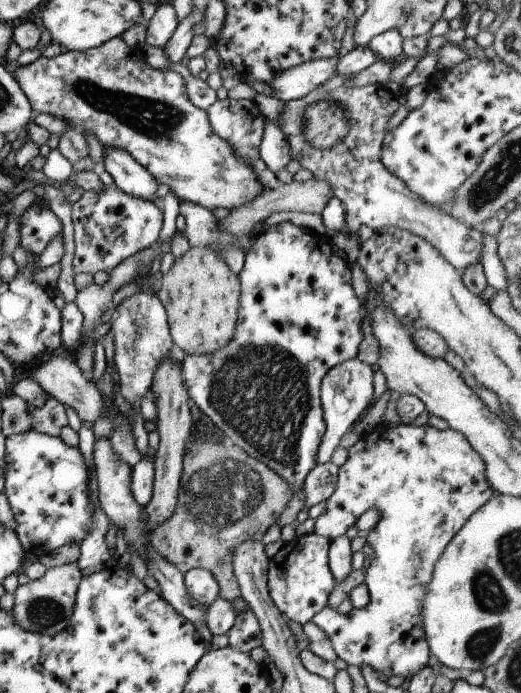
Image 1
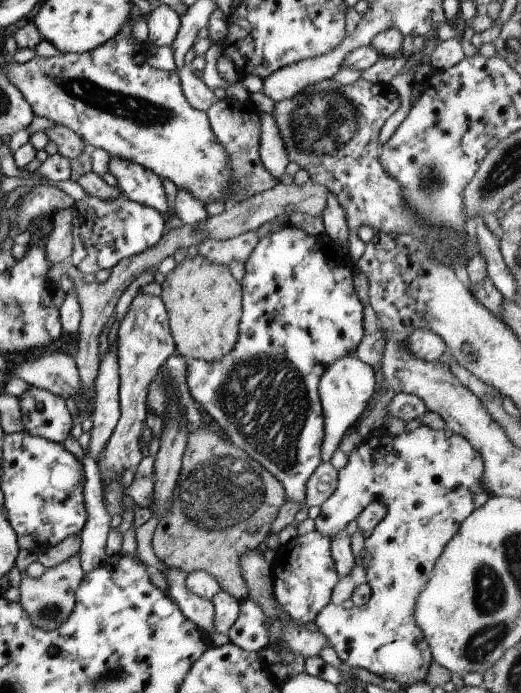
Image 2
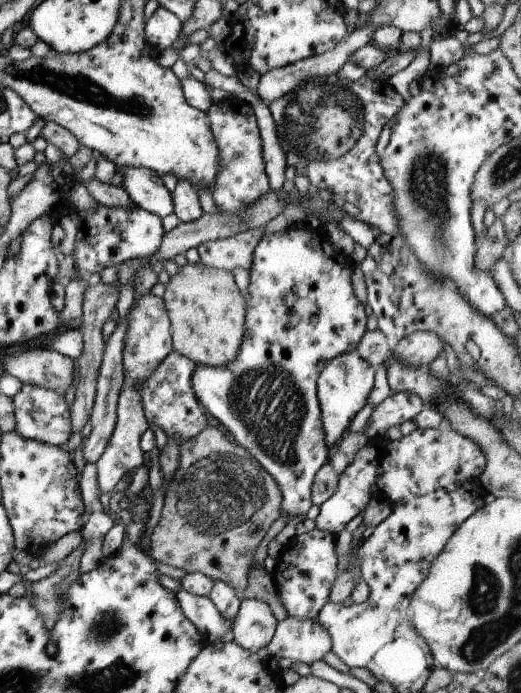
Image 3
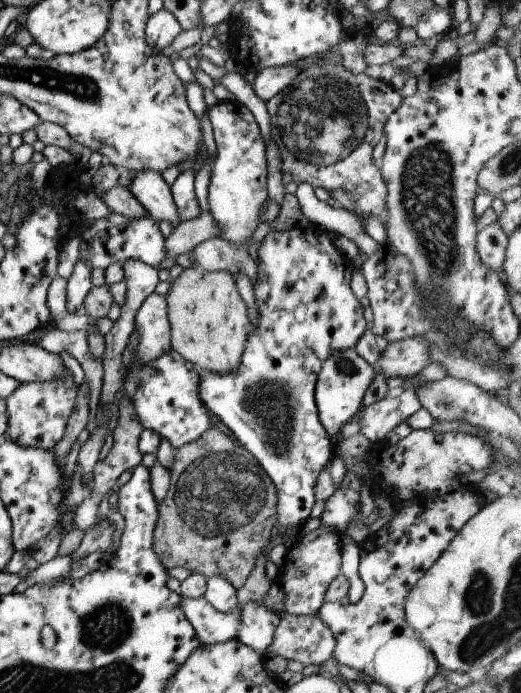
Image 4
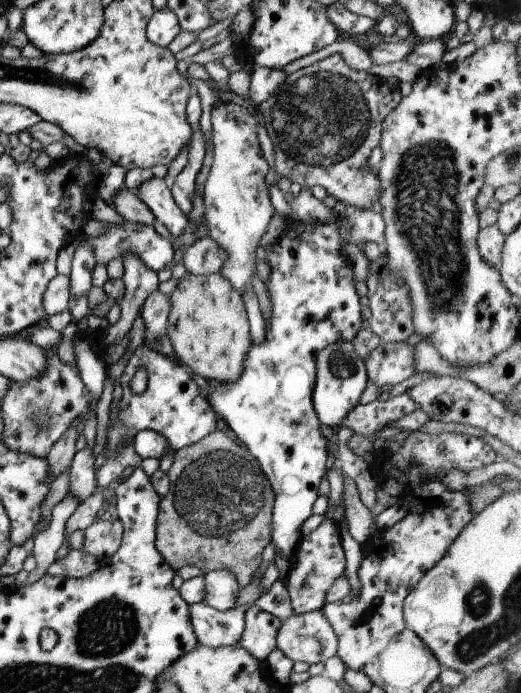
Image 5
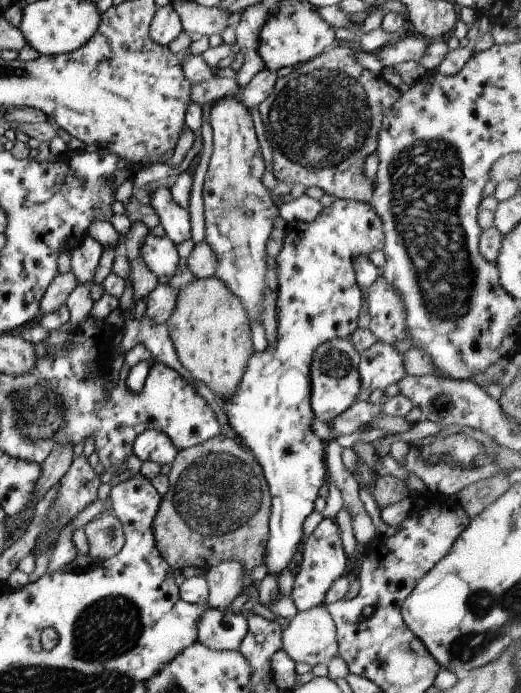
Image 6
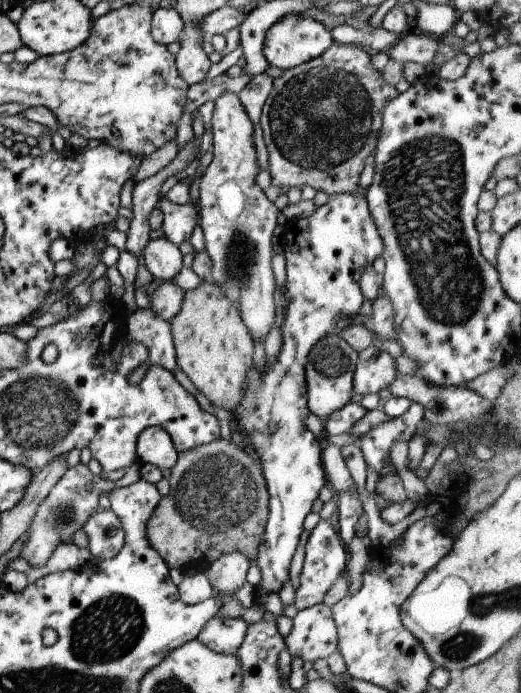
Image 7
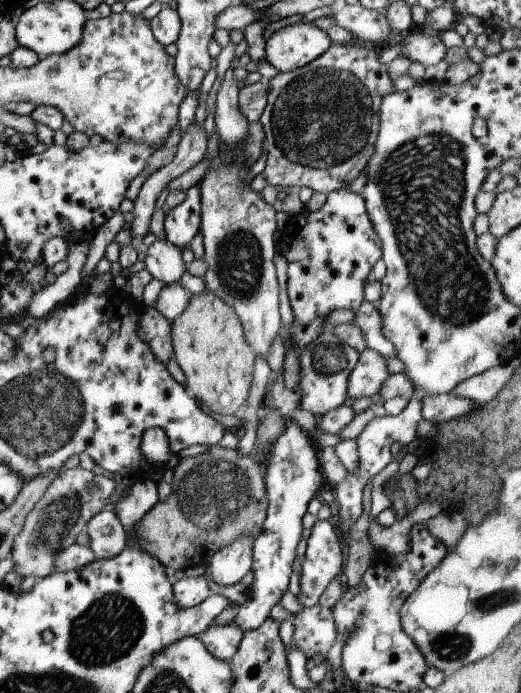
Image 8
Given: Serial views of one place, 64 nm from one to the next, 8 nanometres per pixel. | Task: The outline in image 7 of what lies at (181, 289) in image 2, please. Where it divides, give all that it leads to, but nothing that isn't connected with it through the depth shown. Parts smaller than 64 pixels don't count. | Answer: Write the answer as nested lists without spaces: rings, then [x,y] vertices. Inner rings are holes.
[[[205,280],[194,290],[186,291],[180,312],[170,321],[172,340],[180,369],[188,379],[216,407],[232,412],[238,408],[246,392],[246,374],[253,365],[254,344],[238,308],[226,298],[218,284]]]

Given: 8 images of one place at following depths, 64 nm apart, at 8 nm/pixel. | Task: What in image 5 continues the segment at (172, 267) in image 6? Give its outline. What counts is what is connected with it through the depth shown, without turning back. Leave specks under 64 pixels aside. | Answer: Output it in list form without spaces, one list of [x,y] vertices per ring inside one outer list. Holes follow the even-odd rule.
[[[126,221],[122,222],[122,224],[106,223],[106,230],[104,230],[102,236],[93,238],[84,235],[84,239],[94,248],[96,263],[104,264],[104,266],[108,265],[110,260],[114,260],[116,256],[123,258],[126,254],[136,254],[148,268],[159,273],[160,270],[168,269],[169,264],[171,266],[176,253],[172,242],[162,238],[153,226],[146,224],[128,223]]]

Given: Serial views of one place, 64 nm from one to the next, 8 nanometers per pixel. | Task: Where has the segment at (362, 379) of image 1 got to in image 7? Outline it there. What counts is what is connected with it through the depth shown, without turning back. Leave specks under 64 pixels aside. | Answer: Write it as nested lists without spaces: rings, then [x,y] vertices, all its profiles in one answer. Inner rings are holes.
[[[338,335],[326,336],[318,340],[308,352],[308,362],[304,378],[306,378],[307,406],[310,413],[326,420],[332,412],[344,408],[354,395],[352,386],[354,370],[357,366],[359,353],[342,340]]]

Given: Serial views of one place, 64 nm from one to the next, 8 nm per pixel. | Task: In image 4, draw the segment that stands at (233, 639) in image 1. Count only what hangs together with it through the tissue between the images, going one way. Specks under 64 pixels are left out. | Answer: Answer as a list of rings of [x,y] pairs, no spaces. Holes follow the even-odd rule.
[[[251,601],[239,610],[240,625],[236,640],[247,648],[266,652],[273,642],[280,615],[263,602]]]

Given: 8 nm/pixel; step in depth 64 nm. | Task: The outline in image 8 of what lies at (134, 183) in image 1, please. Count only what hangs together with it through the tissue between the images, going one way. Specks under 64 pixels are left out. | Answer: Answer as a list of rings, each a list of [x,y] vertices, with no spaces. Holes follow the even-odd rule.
[[[197,185],[189,188],[184,202],[165,214],[165,239],[182,250],[199,232],[201,196]]]

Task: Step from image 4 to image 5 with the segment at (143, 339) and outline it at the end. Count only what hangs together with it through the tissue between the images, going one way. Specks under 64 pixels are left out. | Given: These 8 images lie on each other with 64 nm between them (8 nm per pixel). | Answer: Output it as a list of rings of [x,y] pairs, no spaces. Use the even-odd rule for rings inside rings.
[[[157,289],[148,296],[140,314],[146,327],[144,345],[151,348],[152,341],[158,340],[162,334],[167,333],[166,324],[168,323],[171,308],[172,302],[170,302],[168,294],[164,294]]]

